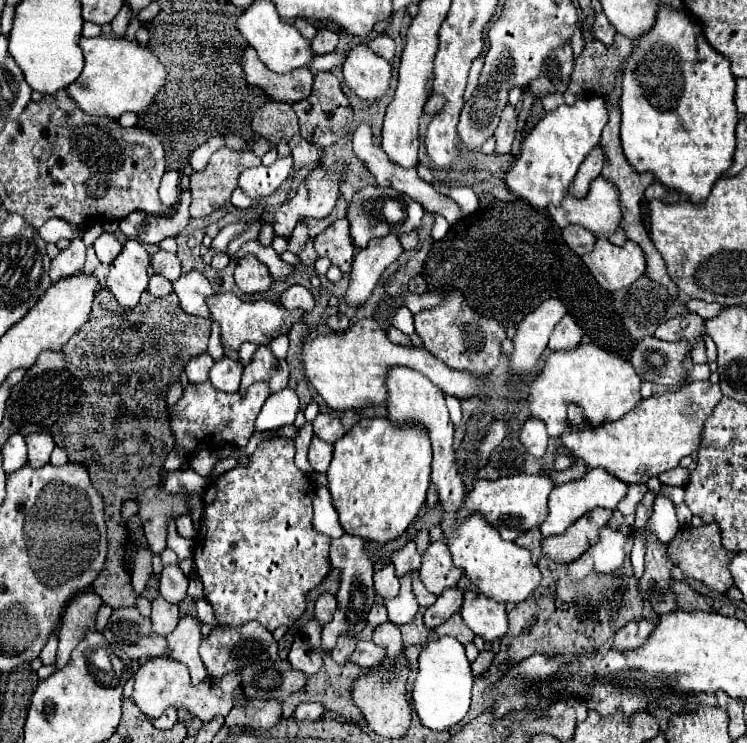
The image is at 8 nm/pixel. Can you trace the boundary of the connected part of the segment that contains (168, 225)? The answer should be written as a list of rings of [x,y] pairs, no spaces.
[[[184,192],[178,204],[174,206],[174,214],[154,216],[146,212],[132,212],[120,220],[120,232],[128,238],[136,238],[142,244],[158,244],[168,236],[176,236],[182,232],[190,220],[188,214],[190,192]]]

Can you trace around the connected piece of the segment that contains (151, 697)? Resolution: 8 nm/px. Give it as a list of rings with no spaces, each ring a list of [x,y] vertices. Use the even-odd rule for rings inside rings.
[[[152,658],[136,672],[132,700],[150,720],[160,718],[164,714],[164,710],[168,710],[172,706],[176,710],[180,710],[180,708],[188,710],[202,722],[210,722],[218,714],[226,716],[234,708],[234,704],[242,706],[242,702],[244,702],[242,692],[240,692],[240,680],[234,672],[224,674],[220,680],[206,678],[204,682],[194,686],[190,680],[188,668],[182,662],[176,662],[172,658]]]

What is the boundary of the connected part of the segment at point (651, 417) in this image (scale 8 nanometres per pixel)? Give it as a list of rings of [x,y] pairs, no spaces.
[[[692,382],[680,386],[676,392],[652,394],[650,398],[640,400],[636,410],[628,412],[624,418],[596,428],[590,428],[584,422],[576,406],[568,406],[568,420],[576,426],[584,426],[584,430],[562,434],[560,440],[590,468],[604,468],[626,484],[646,484],[650,478],[676,468],[684,456],[692,456],[692,452],[702,448],[704,422],[720,400],[722,390],[718,384]]]

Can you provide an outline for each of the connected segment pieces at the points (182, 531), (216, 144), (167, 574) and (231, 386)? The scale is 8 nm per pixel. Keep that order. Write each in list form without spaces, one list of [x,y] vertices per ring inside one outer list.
[[[190,516],[178,518],[178,520],[176,520],[176,526],[178,526],[178,534],[180,534],[182,538],[190,538],[190,540],[192,540],[192,538],[196,536],[196,528],[194,528]]]
[[[222,135],[211,137],[204,144],[196,148],[189,160],[192,170],[204,170],[206,164],[208,164],[208,160],[210,160],[210,156],[216,150],[220,150],[220,148],[224,148],[224,138]]]
[[[178,564],[174,566],[164,566],[160,574],[160,594],[168,602],[182,602],[186,598],[186,588],[188,588],[188,576],[180,570]]]
[[[222,358],[214,362],[210,370],[210,382],[216,390],[222,392],[238,392],[240,388],[240,378],[242,378],[242,366],[240,362],[234,362],[230,358]]]

